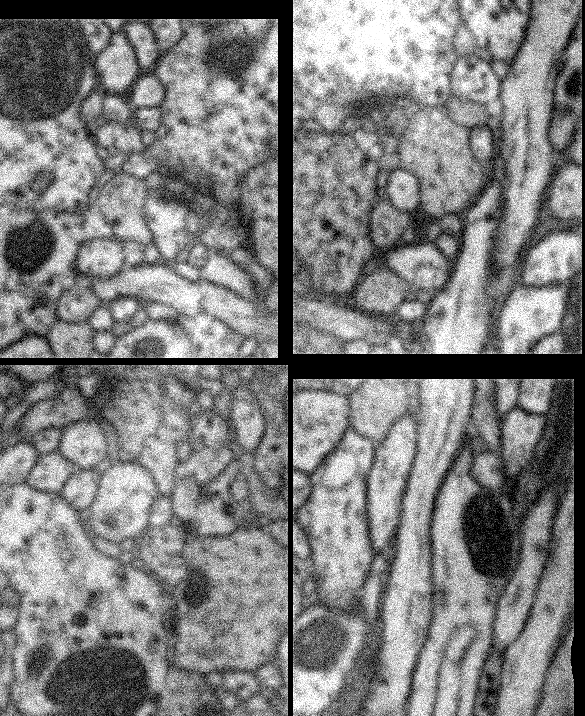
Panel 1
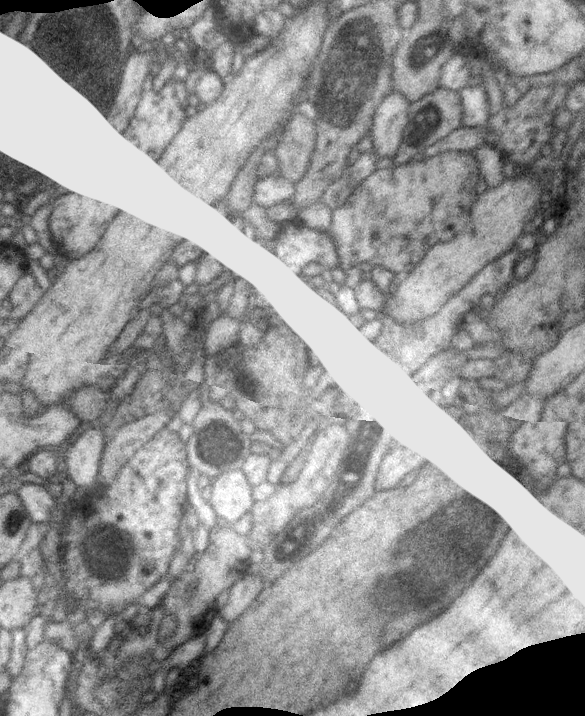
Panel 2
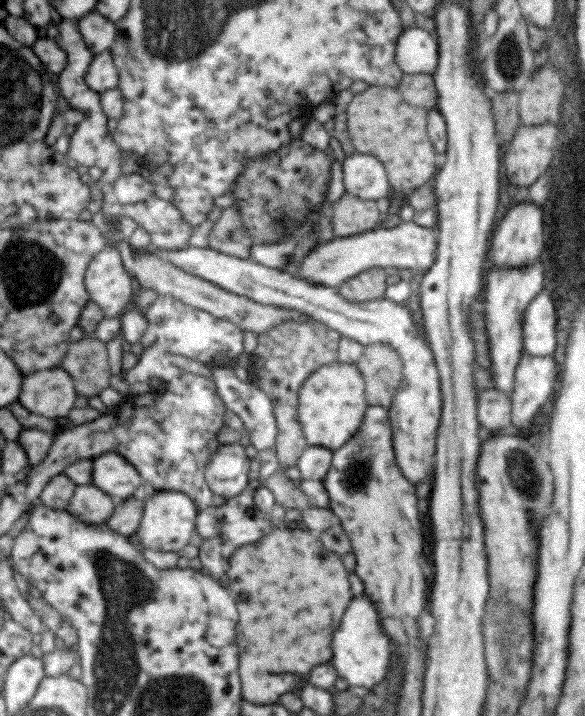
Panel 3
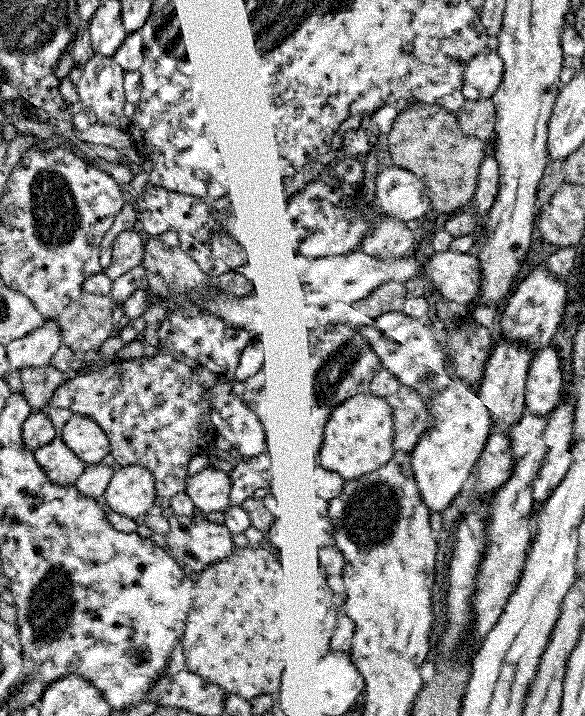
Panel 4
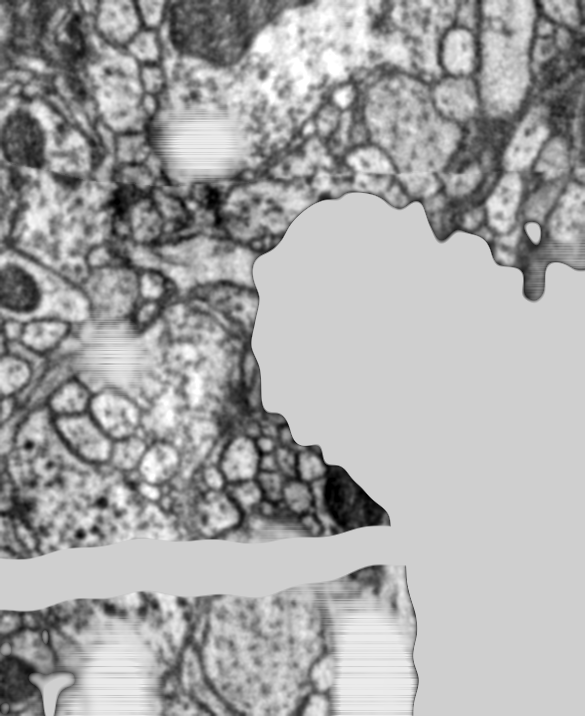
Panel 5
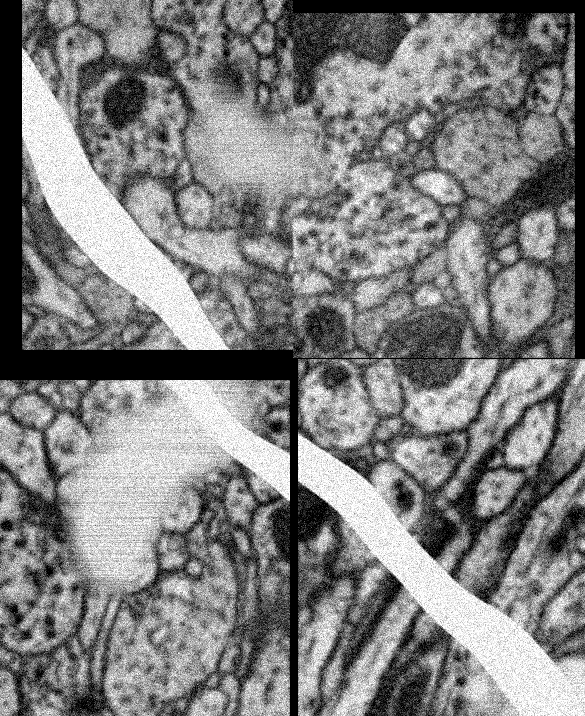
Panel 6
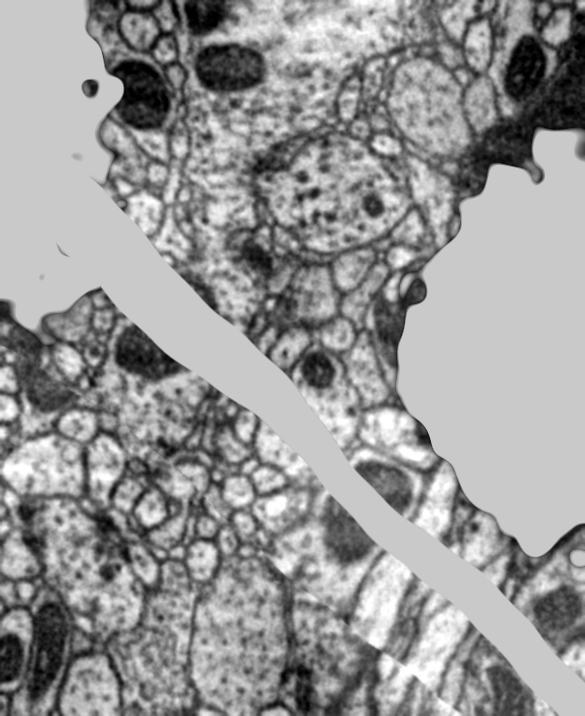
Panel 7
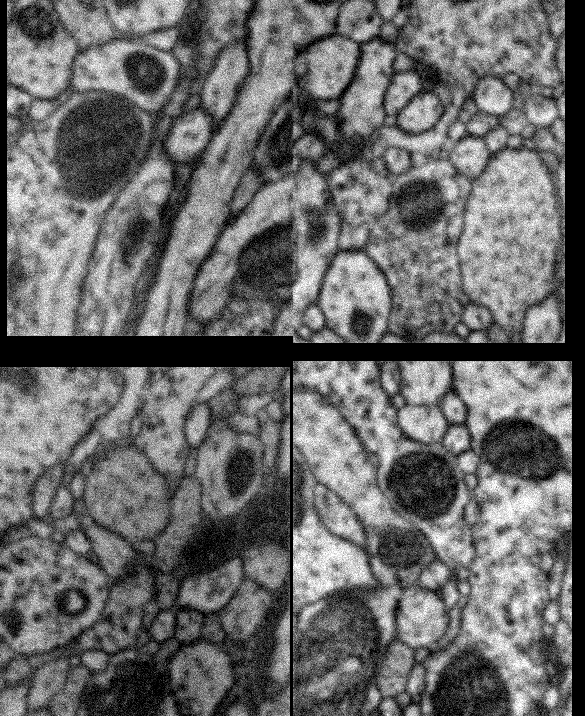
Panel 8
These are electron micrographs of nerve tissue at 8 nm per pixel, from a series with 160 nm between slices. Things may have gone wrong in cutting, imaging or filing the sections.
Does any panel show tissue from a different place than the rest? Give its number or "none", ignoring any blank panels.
2

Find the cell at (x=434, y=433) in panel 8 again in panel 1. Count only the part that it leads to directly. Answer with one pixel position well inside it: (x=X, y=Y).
(x=117, y=66)

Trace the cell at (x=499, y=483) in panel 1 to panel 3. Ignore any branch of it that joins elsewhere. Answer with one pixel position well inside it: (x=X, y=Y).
(x=493, y=409)

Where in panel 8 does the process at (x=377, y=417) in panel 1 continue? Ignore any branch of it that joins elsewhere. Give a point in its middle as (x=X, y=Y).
(x=80, y=12)

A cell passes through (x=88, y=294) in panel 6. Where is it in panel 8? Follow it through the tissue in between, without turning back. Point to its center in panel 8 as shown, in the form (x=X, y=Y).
(x=393, y=679)

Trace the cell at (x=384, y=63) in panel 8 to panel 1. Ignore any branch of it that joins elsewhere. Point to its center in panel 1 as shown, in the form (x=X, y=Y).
(x=85, y=445)

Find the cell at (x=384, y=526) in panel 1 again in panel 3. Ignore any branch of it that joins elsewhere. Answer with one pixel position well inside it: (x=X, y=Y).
(x=414, y=415)

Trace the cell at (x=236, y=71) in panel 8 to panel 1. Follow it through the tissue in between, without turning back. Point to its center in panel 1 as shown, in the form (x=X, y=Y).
(x=535, y=392)

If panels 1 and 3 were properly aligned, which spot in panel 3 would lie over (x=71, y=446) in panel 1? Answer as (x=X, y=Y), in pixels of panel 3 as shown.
(x=102, y=477)

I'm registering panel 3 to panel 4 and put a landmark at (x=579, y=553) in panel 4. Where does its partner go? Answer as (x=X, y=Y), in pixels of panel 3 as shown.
(x=564, y=479)

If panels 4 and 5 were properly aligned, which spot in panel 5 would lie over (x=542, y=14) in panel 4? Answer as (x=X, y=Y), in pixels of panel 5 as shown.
(x=514, y=4)

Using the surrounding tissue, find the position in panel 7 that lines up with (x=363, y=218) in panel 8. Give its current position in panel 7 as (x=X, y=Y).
(x=100, y=613)

